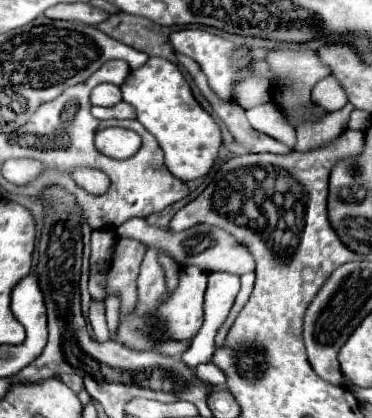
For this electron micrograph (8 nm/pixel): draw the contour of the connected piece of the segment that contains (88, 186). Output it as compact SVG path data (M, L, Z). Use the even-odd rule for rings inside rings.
M76 167L74 171L70 171L70 177L76 181L78 187L82 187L88 193L106 193L108 191L108 183L110 179L106 179L106 175L98 169L86 169L86 167Z

